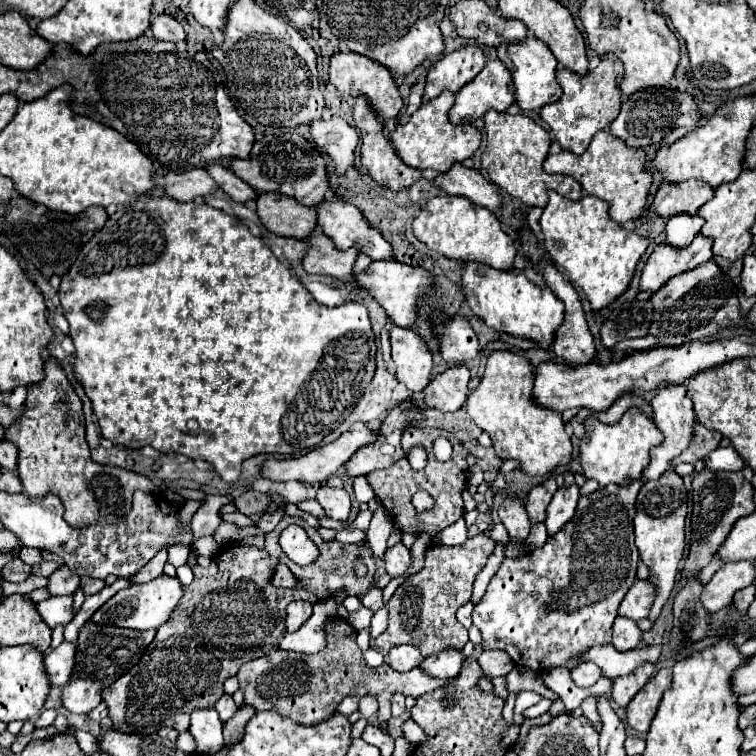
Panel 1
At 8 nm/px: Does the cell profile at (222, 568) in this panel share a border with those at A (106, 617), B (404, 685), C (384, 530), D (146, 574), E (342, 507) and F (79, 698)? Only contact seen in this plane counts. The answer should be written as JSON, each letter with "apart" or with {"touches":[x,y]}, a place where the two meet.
{"A":{"touches":[173,608]},"B":{"touches":[253,660]},"C":{"touches":[370,550]},"D":"apart","E":"apart","F":{"touches":[131,668]}}

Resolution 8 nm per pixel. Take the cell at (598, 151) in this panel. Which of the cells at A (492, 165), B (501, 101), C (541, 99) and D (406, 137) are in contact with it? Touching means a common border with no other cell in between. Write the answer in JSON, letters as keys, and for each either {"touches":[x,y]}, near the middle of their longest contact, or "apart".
{"A":{"touches":[562,174]},"B":"apart","C":"apart","D":"apart"}

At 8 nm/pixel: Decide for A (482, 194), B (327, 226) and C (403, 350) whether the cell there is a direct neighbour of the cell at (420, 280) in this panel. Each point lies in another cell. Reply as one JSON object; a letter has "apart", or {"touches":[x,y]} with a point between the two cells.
{"A":"apart","B":{"touches":[382,259]},"C":{"touches":[402,327]}}

